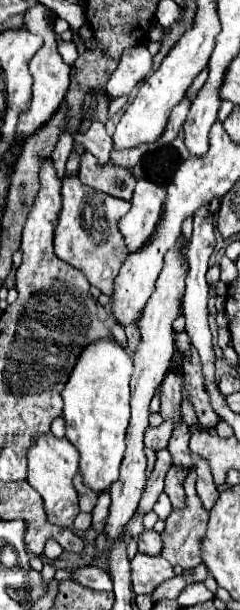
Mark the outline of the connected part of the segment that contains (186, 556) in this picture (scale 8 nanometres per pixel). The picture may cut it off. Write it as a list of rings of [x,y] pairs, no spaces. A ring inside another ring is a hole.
[[[189,469],[185,483],[183,483],[185,507],[173,509],[169,513],[169,517],[165,519],[165,531],[161,533],[161,541],[163,541],[161,557],[165,557],[171,565],[179,565],[183,569],[193,569],[201,563],[201,541],[203,541],[203,535],[207,531],[207,519],[209,519],[209,513],[205,511],[199,495],[195,491],[195,481],[197,481],[197,473],[195,473],[195,469]]]

